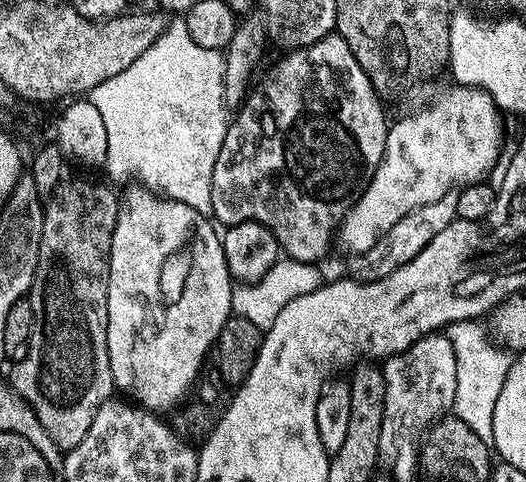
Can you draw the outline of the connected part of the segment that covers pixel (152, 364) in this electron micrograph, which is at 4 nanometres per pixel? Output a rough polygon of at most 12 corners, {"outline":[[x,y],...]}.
{"outline":[[121,194],[108,275],[119,394],[173,411],[232,316],[207,214]]}

